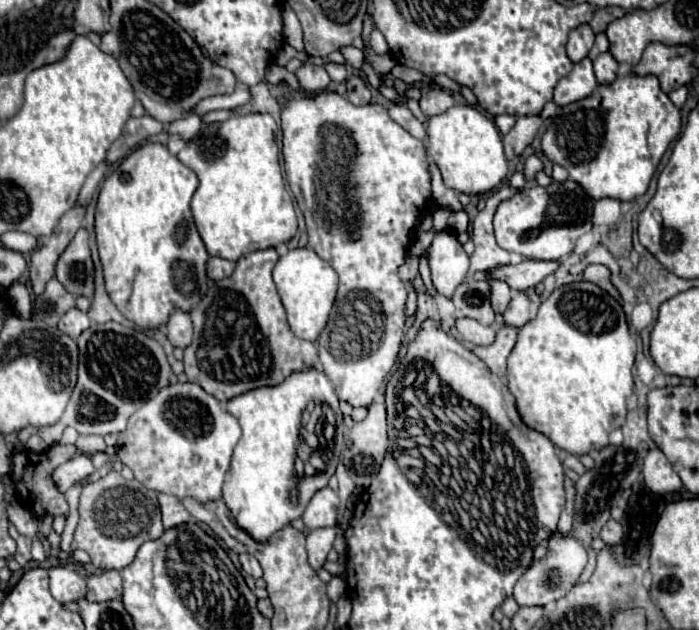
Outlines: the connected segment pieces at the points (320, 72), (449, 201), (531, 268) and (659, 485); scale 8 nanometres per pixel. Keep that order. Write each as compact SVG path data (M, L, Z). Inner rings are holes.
M303 64L301 68L297 68L295 72L297 80L299 80L299 86L307 92L321 92L329 86L331 78L329 74L325 72L323 66L311 66L311 64Z
M429 162L429 174L431 174L431 194L433 194L433 198L439 202L439 204L443 204L443 206L447 206L449 210L461 210L463 206L461 206L461 202L459 202L459 198L457 198L457 192L455 190L451 190L451 188L447 188L445 184L443 184L443 180L441 180L441 172L439 172L439 168L435 166L435 162Z
M523 260L517 266L503 266L491 272L491 276L505 280L513 290L529 290L543 282L549 274L557 272L559 262L543 262L543 260Z
M659 448L649 450L649 454L645 456L643 476L645 476L647 488L657 494L677 492L683 486L681 478L677 476L677 472L673 470L673 466L669 464L669 460L665 458L665 454Z

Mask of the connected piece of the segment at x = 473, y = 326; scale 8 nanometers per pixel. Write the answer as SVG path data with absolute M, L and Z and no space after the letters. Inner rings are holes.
M459 318L459 320L455 320L455 328L471 344L489 346L489 344L495 342L495 328L479 324L473 318Z

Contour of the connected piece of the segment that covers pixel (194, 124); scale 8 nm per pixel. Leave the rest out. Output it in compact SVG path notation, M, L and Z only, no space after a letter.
M187 114L187 116L171 122L171 124L167 126L167 132L169 132L169 134L179 134L179 136L187 142L187 140L191 140L191 138L199 132L201 126L203 126L201 116L197 116L197 114Z

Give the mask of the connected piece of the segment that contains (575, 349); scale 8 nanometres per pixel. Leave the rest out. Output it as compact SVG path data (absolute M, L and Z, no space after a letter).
M573 282L573 284L567 284L567 286L561 286L561 288L557 288L557 290L553 290L553 294L539 306L539 312L537 312L537 316L533 318L533 320L529 320L521 330L519 330L519 338L517 338L517 344L515 344L515 348L513 348L513 352L511 352L511 356L509 356L509 360L507 360L507 386L509 386L509 392L515 396L515 406L517 406L517 412L519 412L519 416L521 416L521 420L529 426L529 428L533 428L533 430L537 430L537 432L543 432L557 448L561 448L561 450L565 450L565 452L569 452L569 454L577 454L577 456L581 456L581 454L589 454L589 452L593 452L593 450L599 450L599 448L605 448L607 446L607 436L609 436L609 432L614 430L609 439L609 444L617 447L621 444L625 437L623 436L623 429L619 428L623 422L625 422L625 416L627 421L627 432L629 432L629 436L627 438L631 438L633 442L640 442L639 448L642 448L641 443L646 447L645 440L639 440L641 436L639 434L645 434L647 438L650 439L647 433L647 416L645 408L637 408L638 399L635 397L631 397L627 401L627 406L625 406L625 398L627 396L631 396L633 394L633 374L631 374L631 368L633 368L633 362L635 362L635 340L631 338L631 334L629 334L629 328L627 328L627 320L625 320L625 314L623 314L623 308L621 308L621 304L617 302L617 300L613 300L605 290L601 290L599 286L595 286L595 284L591 284L591 282Z

